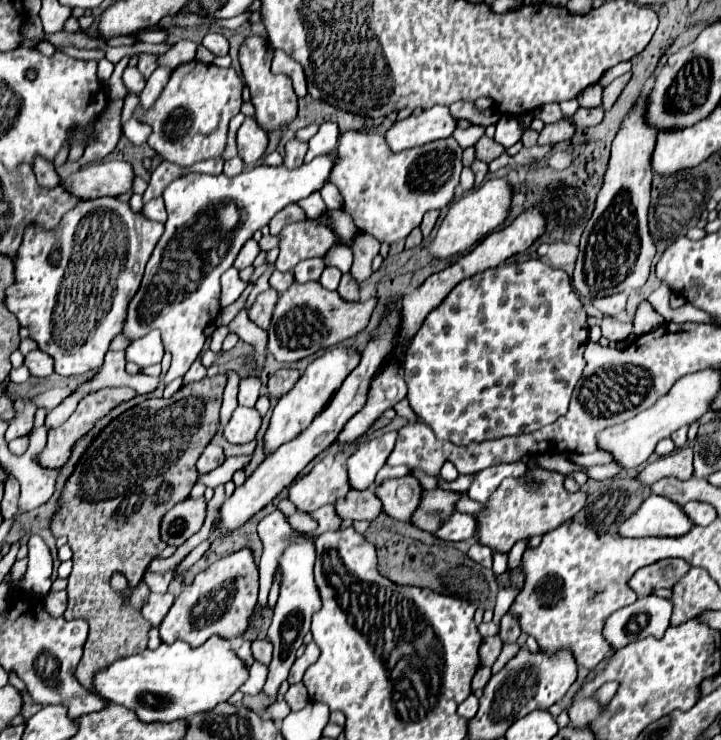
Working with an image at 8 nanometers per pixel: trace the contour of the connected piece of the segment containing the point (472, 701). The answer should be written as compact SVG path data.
M471 694L471 696L459 706L459 716L471 720L471 718L477 714L477 708L479 708L479 702L477 702L477 698Z

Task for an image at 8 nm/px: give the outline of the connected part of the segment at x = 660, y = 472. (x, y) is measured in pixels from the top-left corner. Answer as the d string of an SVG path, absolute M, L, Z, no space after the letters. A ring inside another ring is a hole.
M681 448L669 456L661 456L659 460L651 462L641 474L641 482L653 484L665 476L675 476L679 480L689 480L693 476L693 450Z

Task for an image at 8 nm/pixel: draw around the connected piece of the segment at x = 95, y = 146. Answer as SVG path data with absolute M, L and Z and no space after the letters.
M109 100L109 108L105 108L105 116L101 116L101 124L97 124L97 132L93 132L93 142L87 144L83 156L75 162L63 162L61 166L57 166L57 174L61 178L73 174L77 168L89 162L107 158L113 152L121 136L121 110L123 100Z

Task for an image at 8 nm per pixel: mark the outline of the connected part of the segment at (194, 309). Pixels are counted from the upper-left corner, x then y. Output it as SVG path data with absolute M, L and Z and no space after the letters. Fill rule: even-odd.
M331 152L329 156L317 156L317 160L311 160L309 164L303 164L295 170L285 166L255 166L245 168L239 176L233 178L227 178L225 174L209 176L187 172L165 188L163 200L169 214L165 232L147 262L141 288L129 304L129 314L123 326L123 336L131 340L137 340L151 330L161 330L163 346L173 354L171 368L163 380L165 386L175 378L181 378L203 350L203 330L213 318L217 318L221 310L219 278L227 268L231 268L241 246L253 236L255 230L269 224L269 220L287 204L299 202L321 190L323 184L329 182L335 162L337 152ZM229 208L237 210L239 222L233 224L233 218L225 214ZM207 240L215 242L215 256L199 254L201 242Z

